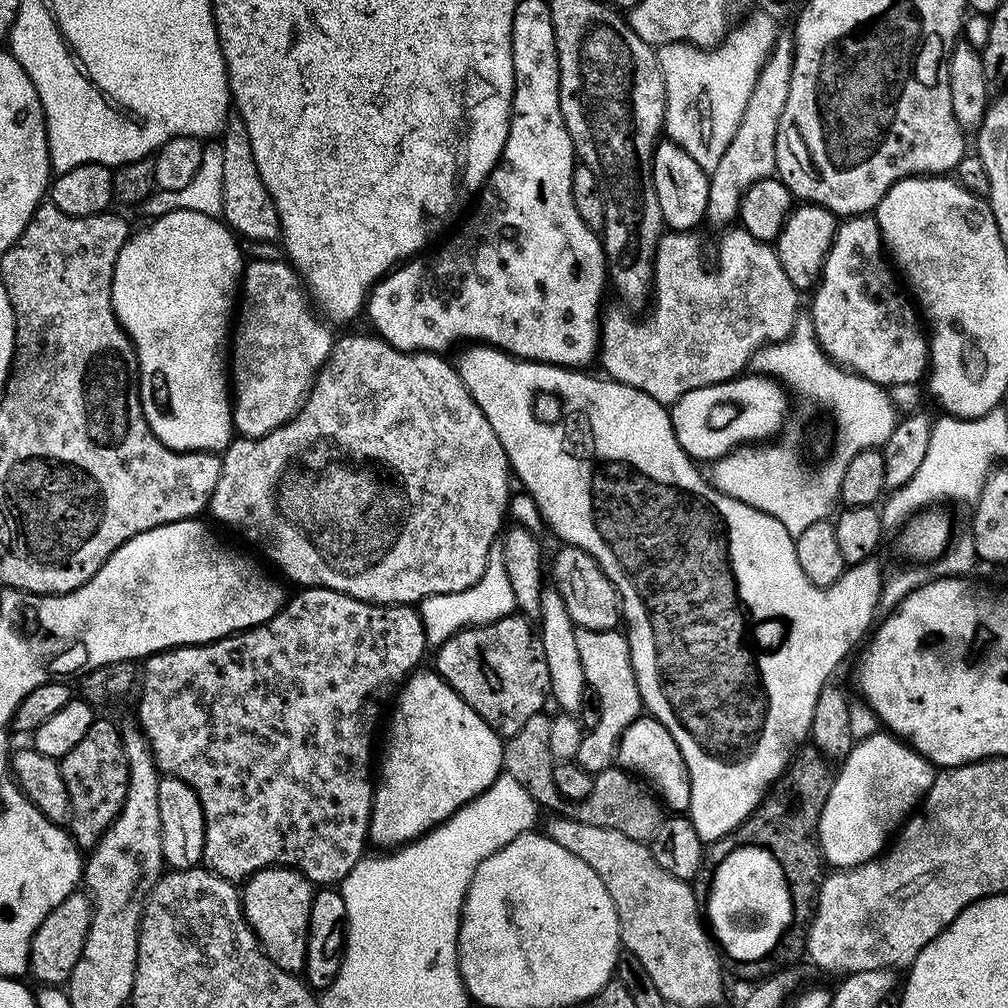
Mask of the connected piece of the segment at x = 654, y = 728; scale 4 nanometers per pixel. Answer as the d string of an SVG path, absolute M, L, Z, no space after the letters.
M641 714L637 720L630 722L630 726L626 726L620 739L615 763L623 771L631 772L641 781L647 782L651 791L667 807L668 804L672 807L673 813L687 813L690 806L690 778L686 770L686 762L678 750L678 742L674 742L670 730L666 730L662 722L652 719L648 714Z

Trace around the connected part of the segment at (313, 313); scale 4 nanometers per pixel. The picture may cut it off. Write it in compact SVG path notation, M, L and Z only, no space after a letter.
M249 259L247 263L245 263L242 273L242 291L238 296L238 311L234 316L234 331L230 336L230 399L232 401L233 429L244 438L269 436L271 432L278 430L278 426L282 426L295 416L296 411L300 408L301 404L304 403L304 398L308 394L308 389L312 387L317 374L320 373L321 366L328 361L328 356L332 353L334 347L334 336L332 340L332 332L327 328L329 325L318 315L317 309L314 307L305 285L302 283L300 277L296 275L295 268L283 259L280 260Z

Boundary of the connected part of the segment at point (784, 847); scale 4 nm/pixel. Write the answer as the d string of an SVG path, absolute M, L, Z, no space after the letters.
M801 747L784 775L776 781L774 791L764 797L760 807L743 820L734 833L737 845L763 846L782 866L792 899L792 924L800 934L807 933L814 918L826 875L824 851L820 845L820 819L826 798L830 798L833 779L834 768L829 760L817 748Z

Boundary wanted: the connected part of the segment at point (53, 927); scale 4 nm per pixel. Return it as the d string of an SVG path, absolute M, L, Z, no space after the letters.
M83 891L71 892L38 926L32 935L30 950L28 951L28 972L44 986L67 985L70 974L78 962L84 949L86 934L90 930L92 921L92 901Z

